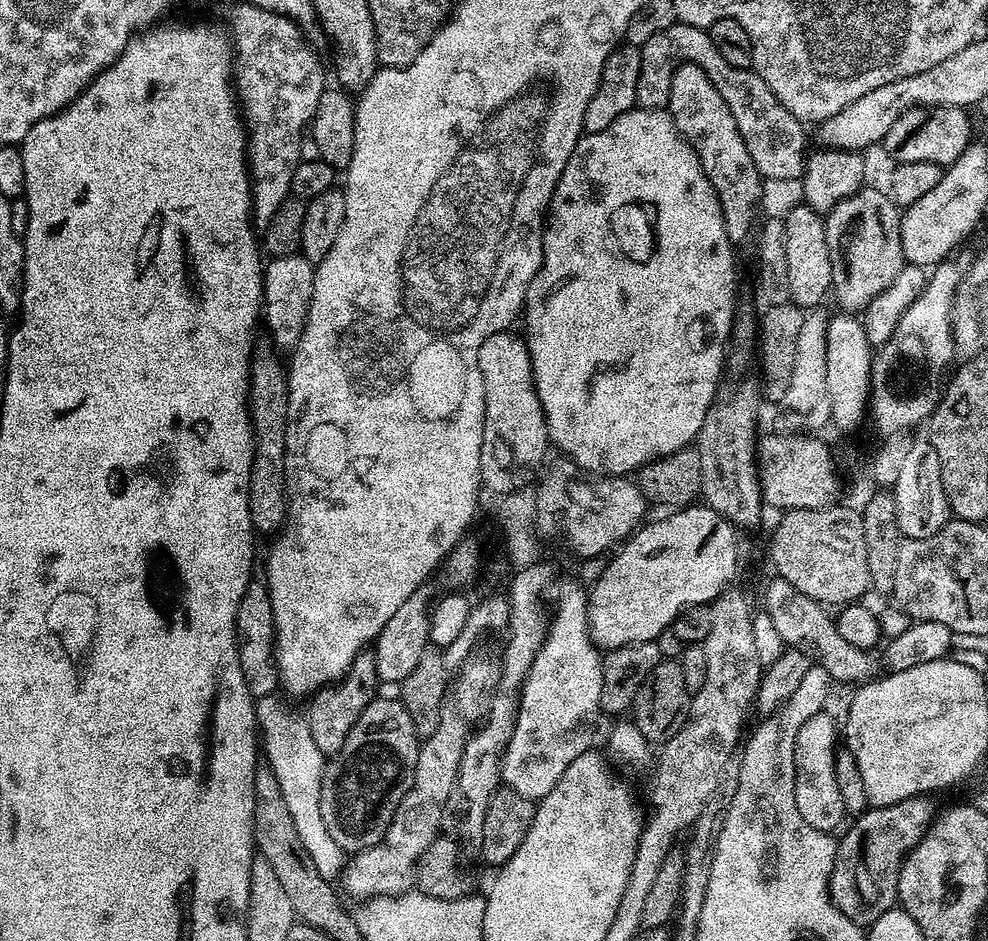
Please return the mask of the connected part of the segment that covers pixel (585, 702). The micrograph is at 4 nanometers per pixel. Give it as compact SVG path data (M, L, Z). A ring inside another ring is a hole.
M564 584L560 588L560 597L556 600L556 617L553 615L547 625L547 639L537 650L528 677L524 680L513 736L508 748L504 750L501 774L507 788L518 790L522 798L538 802L546 794L550 794L550 790L554 790L562 774L566 774L566 766L570 766L574 758L593 747L596 723L602 719L600 699L603 669L601 649L592 643L592 636L588 633L588 592L576 584Z

